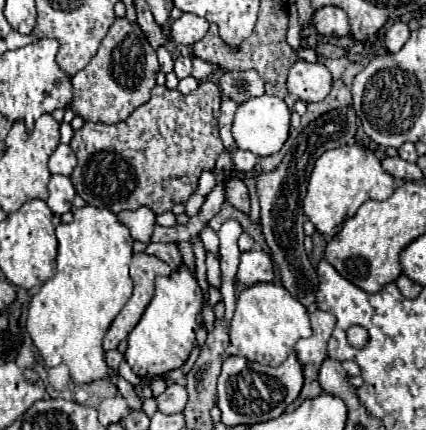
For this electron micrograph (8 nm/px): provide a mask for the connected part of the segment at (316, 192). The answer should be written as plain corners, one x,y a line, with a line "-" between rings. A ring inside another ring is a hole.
342,146
324,152
312,170
308,182
308,194
304,200
304,214
316,226
316,230
332,238
338,234
340,226
356,214
356,210
366,200
386,200
394,192
394,178
380,166
380,160
372,150
360,146

